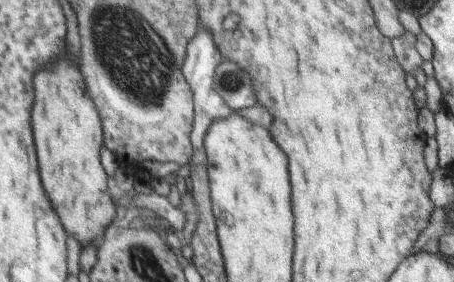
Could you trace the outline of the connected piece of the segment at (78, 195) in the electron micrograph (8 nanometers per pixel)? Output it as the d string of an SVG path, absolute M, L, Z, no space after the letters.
M70 57L54 71L46 67L36 75L36 145L40 151L40 169L44 187L60 215L64 229L76 238L81 247L95 245L107 235L112 225L118 224L115 195L110 195L108 175L100 153L105 133L100 112L87 90L81 66L73 65Z

